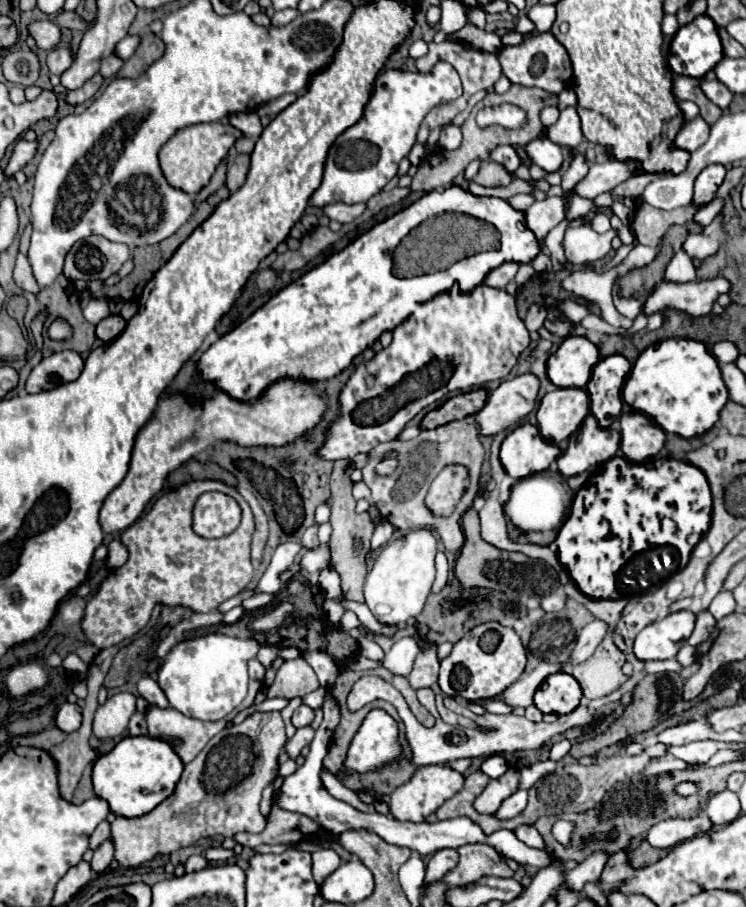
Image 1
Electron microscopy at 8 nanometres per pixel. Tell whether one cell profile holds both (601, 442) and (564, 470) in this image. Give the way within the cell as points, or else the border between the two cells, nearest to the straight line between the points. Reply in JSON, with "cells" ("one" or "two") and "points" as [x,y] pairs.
{"cells":"one","points":[[585,456]]}

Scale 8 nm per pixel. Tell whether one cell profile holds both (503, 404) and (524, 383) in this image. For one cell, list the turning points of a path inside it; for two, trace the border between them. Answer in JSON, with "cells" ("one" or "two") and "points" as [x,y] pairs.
{"cells":"one","points":[[511,393]]}

